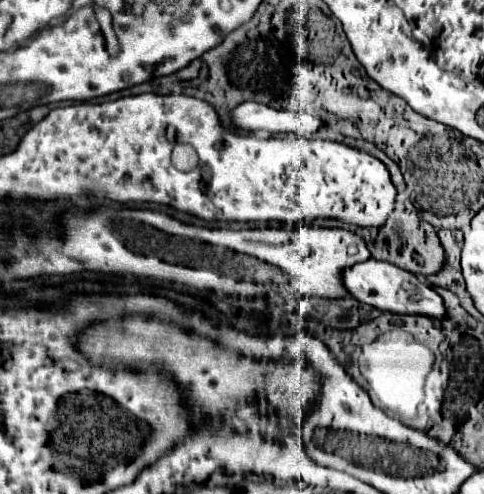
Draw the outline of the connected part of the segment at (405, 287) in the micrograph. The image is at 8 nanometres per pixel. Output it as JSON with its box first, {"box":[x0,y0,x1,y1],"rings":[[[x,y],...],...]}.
{"box":[342,258,446,318],"rings":[[[370,258],[366,262],[348,266],[348,270],[342,270],[342,284],[346,286],[350,296],[380,310],[396,314],[416,314],[428,318],[446,318],[442,298],[426,282],[420,282],[416,274],[410,274],[390,262],[378,262]]]}

